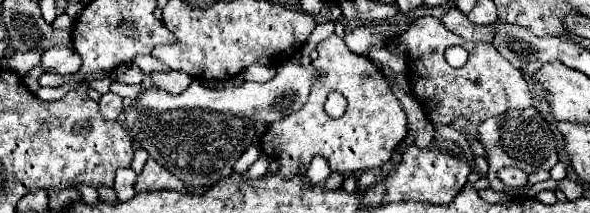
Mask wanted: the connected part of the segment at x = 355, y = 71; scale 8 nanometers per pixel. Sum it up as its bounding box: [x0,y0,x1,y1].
[259,35,407,177]

